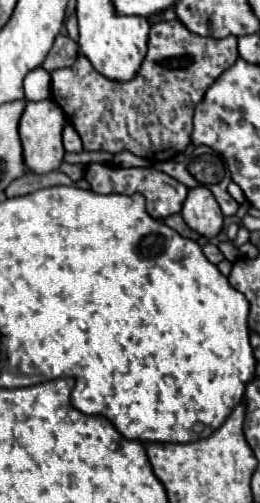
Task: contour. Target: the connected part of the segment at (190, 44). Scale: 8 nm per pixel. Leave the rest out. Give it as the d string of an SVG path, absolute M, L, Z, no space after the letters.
M176 19L160 21L150 27L148 53L132 81L112 81L78 55L74 65L50 73L52 99L78 131L86 151L130 151L152 163L168 161L190 145L194 107L236 59L236 37L200 37Z

